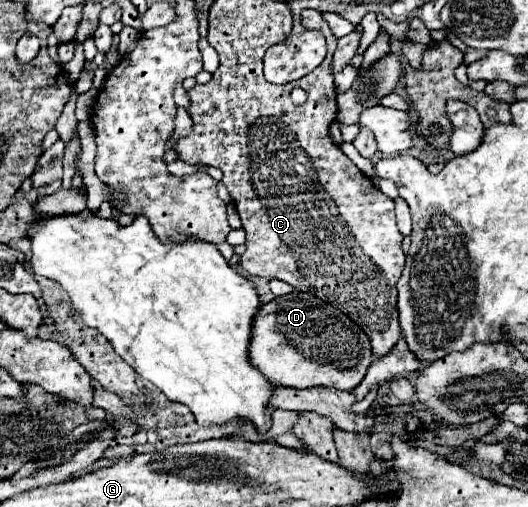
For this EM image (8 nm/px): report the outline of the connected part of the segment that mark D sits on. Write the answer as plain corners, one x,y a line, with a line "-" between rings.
292,292
264,304
252,330
250,360
276,386
328,386
350,392
372,364
372,346
366,332
342,310
324,304
310,292

